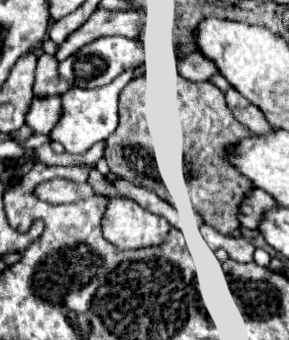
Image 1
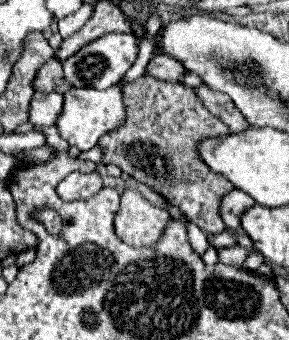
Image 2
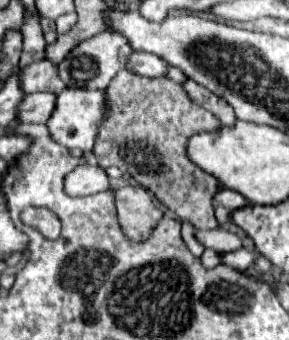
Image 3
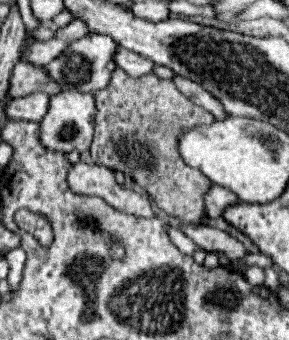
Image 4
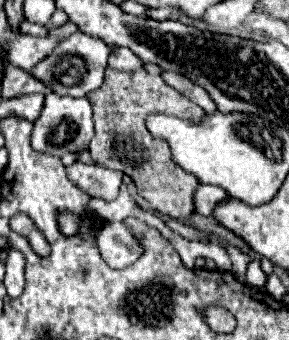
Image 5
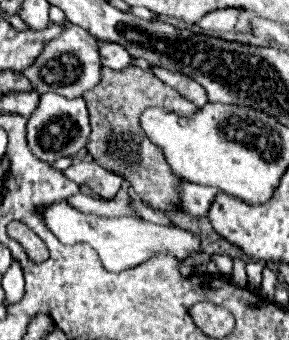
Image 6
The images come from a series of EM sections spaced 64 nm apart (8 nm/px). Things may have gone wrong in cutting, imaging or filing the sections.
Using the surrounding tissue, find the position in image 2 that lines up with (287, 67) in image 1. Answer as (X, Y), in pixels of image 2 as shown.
(276, 69)

